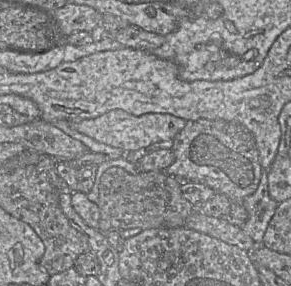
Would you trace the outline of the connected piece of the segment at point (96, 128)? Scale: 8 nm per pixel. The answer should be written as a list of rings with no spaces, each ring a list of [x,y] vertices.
[[[115,109],[92,119],[69,119],[71,126],[92,139],[122,149],[127,153],[141,153],[149,145],[158,142],[172,142],[184,128],[187,121],[164,113],[148,113],[135,116],[121,109]]]

